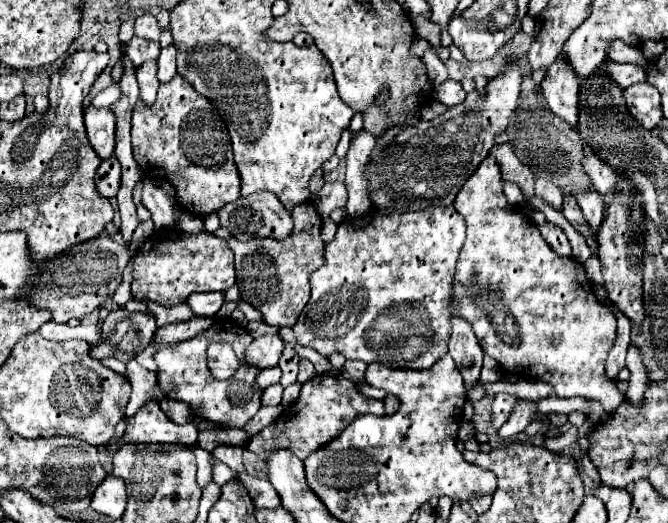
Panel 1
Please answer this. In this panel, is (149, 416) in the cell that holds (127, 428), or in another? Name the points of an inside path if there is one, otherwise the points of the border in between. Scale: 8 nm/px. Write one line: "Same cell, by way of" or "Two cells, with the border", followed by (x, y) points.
Same cell, by way of (142, 426)

